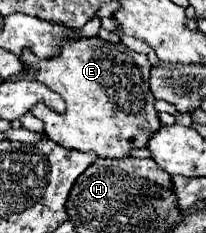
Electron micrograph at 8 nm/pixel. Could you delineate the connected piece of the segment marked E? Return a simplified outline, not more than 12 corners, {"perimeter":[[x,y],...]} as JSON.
{"perimeter":[[66,39],[20,53],[66,111],[36,103],[48,139],[122,159],[160,127],[150,61]]}

